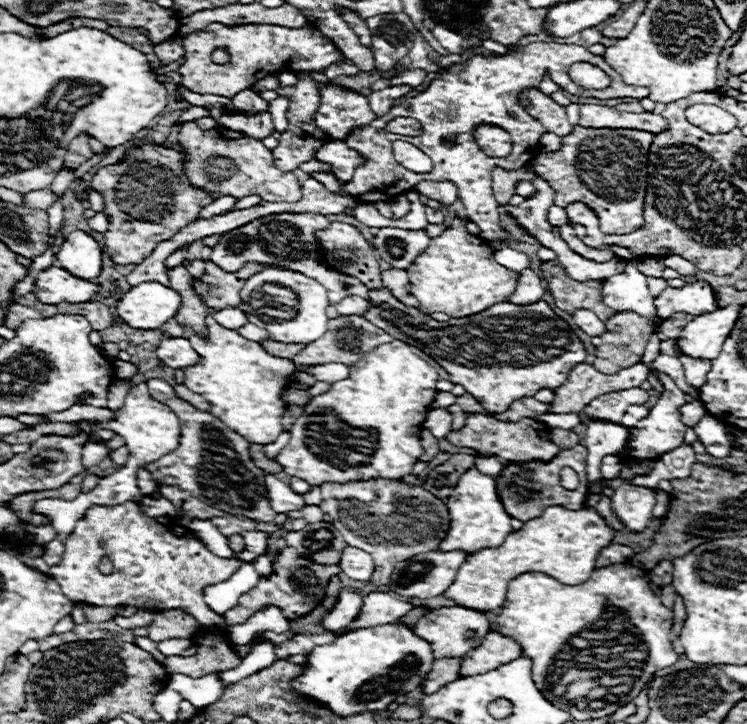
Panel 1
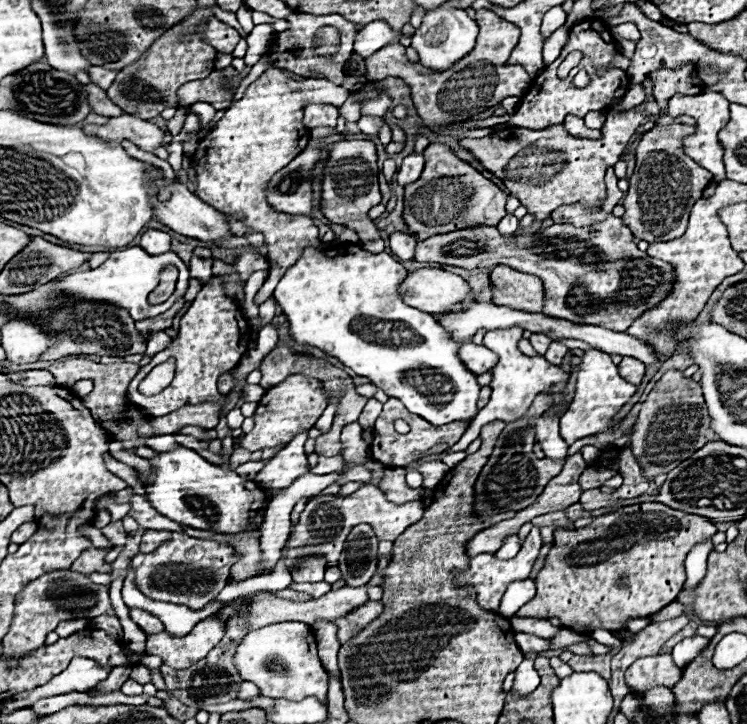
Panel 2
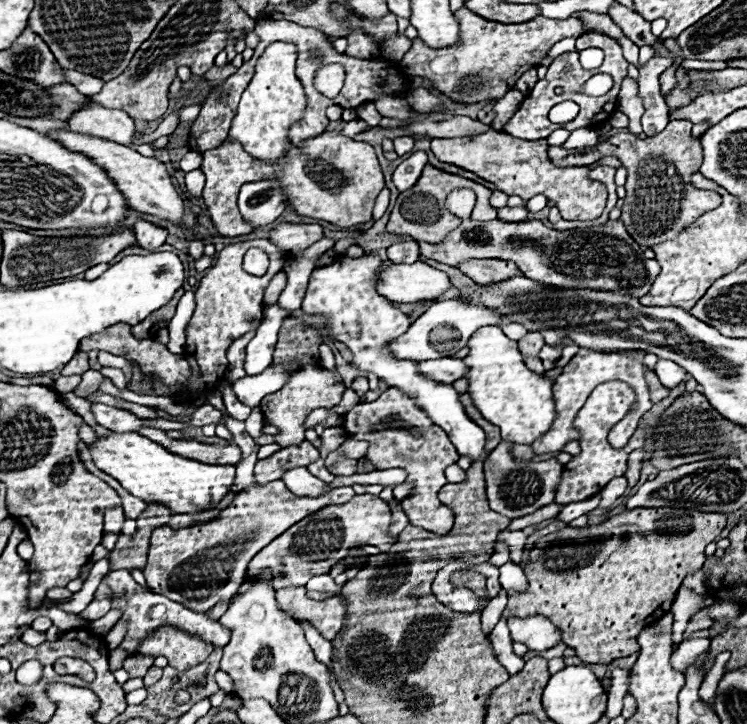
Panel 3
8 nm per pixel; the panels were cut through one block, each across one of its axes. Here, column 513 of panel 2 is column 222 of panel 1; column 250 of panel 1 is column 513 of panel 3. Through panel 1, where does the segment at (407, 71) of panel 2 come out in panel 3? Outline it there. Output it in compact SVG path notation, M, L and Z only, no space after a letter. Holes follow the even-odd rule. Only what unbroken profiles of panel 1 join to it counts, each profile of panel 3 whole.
M468 8L456 10L454 18L460 24L460 42L440 50L432 50L430 46L424 46L420 38L412 40L412 48L408 50L408 74L432 80L442 94L460 102L502 98L508 90L514 88L516 80L526 70L538 66L538 62L558 40L570 36L578 38L580 34L584 34L582 22L578 18L548 20L544 16L536 16L522 24L500 24L484 20ZM436 60L438 72L432 70L432 64Z

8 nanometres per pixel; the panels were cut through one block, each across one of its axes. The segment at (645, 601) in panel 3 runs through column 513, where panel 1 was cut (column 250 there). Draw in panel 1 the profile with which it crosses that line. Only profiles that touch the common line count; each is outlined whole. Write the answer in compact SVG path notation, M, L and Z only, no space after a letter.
M286 546L280 556L276 556L274 560L274 576L272 578L260 578L258 586L246 594L240 596L238 604L234 608L230 608L226 614L224 614L224 620L228 622L228 626L232 624L240 624L240 622L246 622L252 614L256 614L256 610L260 610L262 606L266 604L274 604L274 606L280 606L280 610L284 612L286 618L300 618L304 614L308 614L322 598L324 598L324 590L326 590L326 584L330 580L330 576L338 574L338 566L320 566L320 564L314 564L312 560L306 560L302 556L298 556L298 552L290 546Z

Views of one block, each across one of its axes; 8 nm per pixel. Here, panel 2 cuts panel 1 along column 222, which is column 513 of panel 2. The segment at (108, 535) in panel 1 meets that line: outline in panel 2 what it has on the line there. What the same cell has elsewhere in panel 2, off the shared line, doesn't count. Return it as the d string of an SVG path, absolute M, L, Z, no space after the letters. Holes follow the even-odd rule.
M532 528L532 532L528 534L526 542L522 544L520 552L512 558L512 560L498 560L494 554L478 554L474 558L470 558L470 566L466 570L466 590L472 594L474 592L474 598L476 602L484 608L484 610L490 610L490 612L498 612L498 606L500 606L500 598L502 594L506 592L506 586L514 580L526 580L530 576L530 570L532 570L532 564L534 560L538 558L538 552L540 552L540 546L542 546L542 536L540 536L540 528ZM512 618L512 628L514 632L526 632L540 638L552 638L560 630L558 626L552 626L550 620L540 618Z

